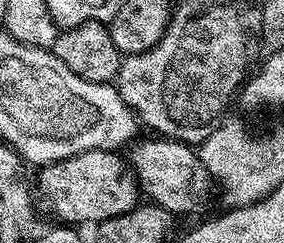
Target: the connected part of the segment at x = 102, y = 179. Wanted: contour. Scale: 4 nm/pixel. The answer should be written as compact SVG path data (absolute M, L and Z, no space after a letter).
M91 149L43 166L39 170L40 178L37 181L35 178L34 181L34 189L43 212L45 209L46 212L53 213L60 223L99 223L130 211L138 203L138 186L125 162L123 165L116 156L115 152L107 149Z

